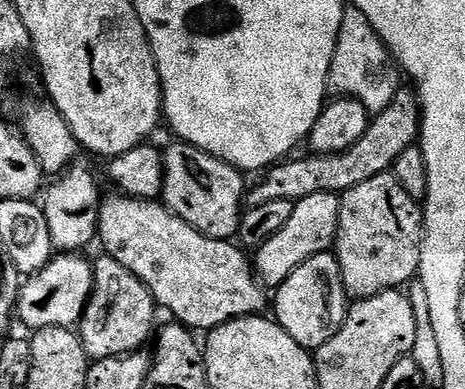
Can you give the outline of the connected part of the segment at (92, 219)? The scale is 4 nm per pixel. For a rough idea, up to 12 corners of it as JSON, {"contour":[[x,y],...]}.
{"contour":[[85,158],[40,196],[55,253],[98,235],[98,176]]}

